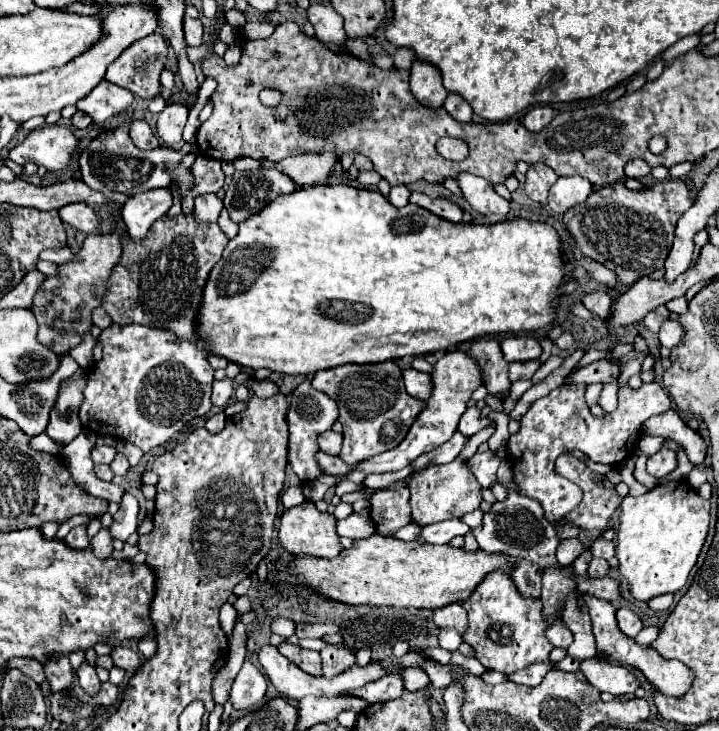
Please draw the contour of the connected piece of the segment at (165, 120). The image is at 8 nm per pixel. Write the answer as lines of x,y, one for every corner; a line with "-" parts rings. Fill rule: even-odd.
169,102
165,106
165,110
159,114
159,118
157,118
157,136
167,146
179,148
183,144
181,132
183,132
183,126
187,122
187,114
189,114
189,110
183,104
177,104
177,102

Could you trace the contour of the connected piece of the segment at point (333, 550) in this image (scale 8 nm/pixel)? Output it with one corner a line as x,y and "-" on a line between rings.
309,500
281,514
279,542
291,554
307,554
315,558
335,558
343,550
343,546
339,544
339,536
335,532
335,518
327,512
319,512
315,504

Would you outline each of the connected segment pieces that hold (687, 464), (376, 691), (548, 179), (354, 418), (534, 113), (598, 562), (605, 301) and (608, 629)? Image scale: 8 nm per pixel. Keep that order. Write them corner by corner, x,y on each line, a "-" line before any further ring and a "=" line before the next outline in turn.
678,450
676,453
678,458
678,467
667,476
658,479
656,485
663,485
672,480
681,480
695,467
688,459
684,450
=
389,674
387,678
379,678
379,682
369,682
367,686
359,688
359,690
351,690
351,694
345,696
355,696
355,698
363,698
369,704
375,702
389,702
399,698
399,694
403,694
403,680
397,674
=
543,162
531,164
529,172
527,172
527,182
525,182
527,196
539,204
547,204
547,192
555,184
557,178
559,176
=
393,362
363,366
343,364
319,370
311,384
317,390
323,390
339,406
339,422
343,424
343,450
339,458
349,466
395,448
405,438
411,424
425,406
421,400
415,400
405,392
401,368
397,368
=
545,104
545,106
535,106
535,108
531,108
531,110
525,114
523,124
525,124
527,130
539,132
539,130
543,130
551,120
553,120
553,108
=
595,556
589,560
589,576
593,576
593,578
601,578
601,576
607,576
607,570
609,570
607,560
603,560
603,558
595,558
=
593,290
593,292
583,294
581,302
583,302
583,306
587,310
595,312
601,320
607,320
609,314
611,314
611,298
605,292
601,292
601,290
=
585,596
585,602
589,606
589,614
591,614
591,626
593,626
593,636
595,636
595,644
597,644
597,656
601,660
607,662
625,662
637,670
641,670
645,674
645,678
657,686
659,692
663,692
665,696
673,696
679,698
689,686
691,686
691,672
687,670
685,664
681,664
679,660
665,660
661,658
655,650
651,650
649,646
639,646
635,644
635,640
627,638
619,628
617,628
617,620
615,620
615,606
607,600
599,600
599,598
591,598

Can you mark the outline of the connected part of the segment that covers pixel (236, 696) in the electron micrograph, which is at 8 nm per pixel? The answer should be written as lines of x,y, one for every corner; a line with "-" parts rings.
245,662
243,668
239,670
237,678
233,680
229,698
231,698
235,710
247,714
261,706
261,702
265,698
265,690
267,690
267,682
265,682
265,676
261,674
261,670
255,664

